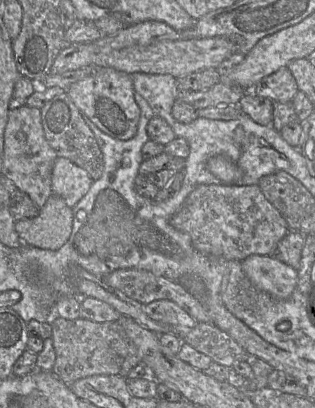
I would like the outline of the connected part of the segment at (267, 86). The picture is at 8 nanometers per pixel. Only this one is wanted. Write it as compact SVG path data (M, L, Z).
M284 66L260 80L252 91L274 102L290 102L299 89L293 74L287 66Z

